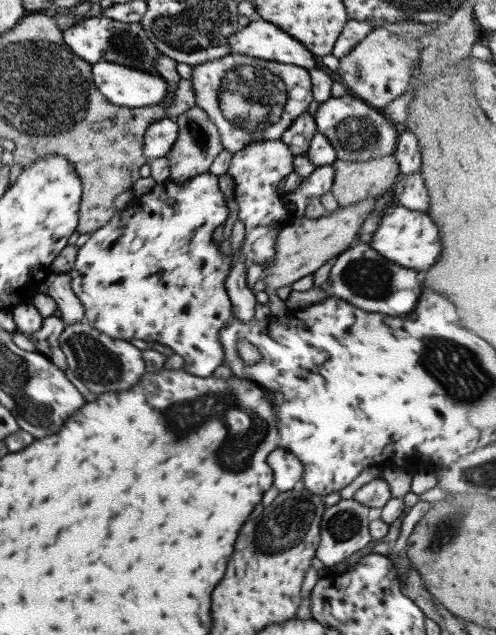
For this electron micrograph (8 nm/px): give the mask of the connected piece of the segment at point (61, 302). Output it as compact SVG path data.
M51 272L44 282L47 286L46 294L55 302L56 309L60 312L59 318L65 326L85 321L83 305L73 294L67 273L54 274Z

